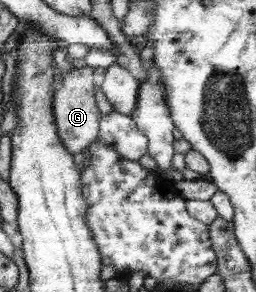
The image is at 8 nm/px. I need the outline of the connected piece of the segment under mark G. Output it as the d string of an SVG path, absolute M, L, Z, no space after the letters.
M89 66L74 68L69 72L59 73L59 87L55 87L55 95L53 96L53 114L57 129L59 130L61 141L64 146L69 150L69 153L81 153L85 147L89 147L95 139L97 133L100 133L100 118L103 116L97 104L95 103L95 83L94 78L96 75L93 68Z

